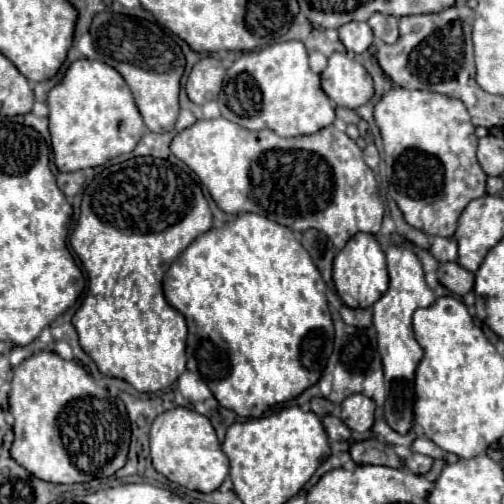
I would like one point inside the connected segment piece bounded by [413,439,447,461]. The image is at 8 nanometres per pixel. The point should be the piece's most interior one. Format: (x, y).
(424, 446)

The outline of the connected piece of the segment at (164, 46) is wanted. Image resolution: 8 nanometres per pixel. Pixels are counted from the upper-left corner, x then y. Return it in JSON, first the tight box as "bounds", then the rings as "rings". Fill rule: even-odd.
{"bounds":[91,13,185,133],"rings":[[[99,13],[91,25],[97,59],[111,65],[127,81],[137,109],[153,133],[167,133],[179,115],[179,81],[185,71],[185,57],[175,37],[157,21],[137,19],[119,13]]]}

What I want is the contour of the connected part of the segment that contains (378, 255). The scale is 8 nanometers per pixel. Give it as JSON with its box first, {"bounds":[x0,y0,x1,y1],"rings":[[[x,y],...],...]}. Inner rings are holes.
{"bounds":[333,233,389,307],"rings":[[[357,233],[347,241],[347,245],[337,253],[335,263],[333,263],[333,281],[339,297],[343,299],[345,305],[349,307],[371,307],[385,291],[389,285],[387,277],[387,263],[385,263],[385,253],[371,233]]]}

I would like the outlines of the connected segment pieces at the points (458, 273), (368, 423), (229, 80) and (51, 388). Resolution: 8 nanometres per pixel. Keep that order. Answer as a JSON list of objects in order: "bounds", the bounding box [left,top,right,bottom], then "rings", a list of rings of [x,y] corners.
[{"bounds":[437,261,473,297],"rings":[[[457,261],[443,263],[437,269],[437,279],[455,295],[463,297],[473,289],[473,273],[469,273],[465,267],[461,267]]]},{"bounds":[341,393,375,433],"rings":[[[355,393],[341,403],[341,419],[343,423],[357,433],[369,431],[373,427],[375,401],[365,397],[363,393]]]},{"bounds":[219,41,335,137],"rings":[[[283,41],[243,53],[229,69],[219,93],[221,115],[245,129],[271,129],[279,137],[313,135],[335,121],[335,109],[323,93],[319,75],[309,69],[301,41]]]},{"bounds":[9,351,131,483],"rings":[[[39,351],[35,355],[31,355],[29,359],[25,359],[21,365],[17,365],[13,369],[13,379],[11,379],[11,393],[9,393],[9,409],[11,409],[11,415],[15,419],[15,441],[13,441],[13,447],[11,447],[11,457],[21,465],[25,467],[33,477],[39,477],[41,481],[49,481],[49,483],[89,483],[91,479],[103,479],[103,477],[111,477],[113,473],[117,473],[125,461],[127,461],[127,451],[129,451],[129,441],[131,441],[131,423],[129,423],[129,417],[127,417],[127,411],[125,411],[125,405],[121,399],[117,397],[111,397],[109,391],[105,387],[99,387],[93,377],[83,369],[83,365],[79,361],[65,361],[61,359],[57,353],[53,351]]]}]

